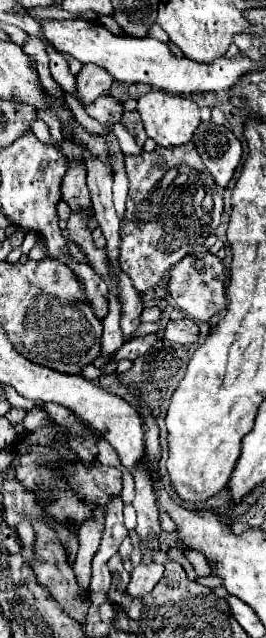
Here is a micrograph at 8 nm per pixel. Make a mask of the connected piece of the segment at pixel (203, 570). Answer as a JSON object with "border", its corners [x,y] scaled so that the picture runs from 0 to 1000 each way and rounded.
{"border":[[[688,861],[688,867],[718,881],[737,900],[748,904],[797,903],[793,890],[786,889],[782,881],[759,867],[722,861]]]}

